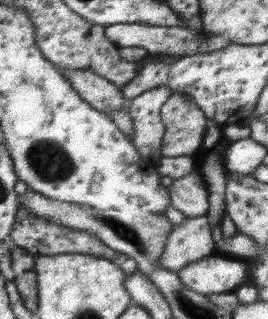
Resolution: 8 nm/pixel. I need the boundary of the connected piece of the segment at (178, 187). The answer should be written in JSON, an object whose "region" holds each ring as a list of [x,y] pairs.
{"region":[[[196,171],[173,179],[168,187],[171,204],[176,210],[188,217],[197,217],[207,214],[209,209],[209,190],[201,176]]]}

